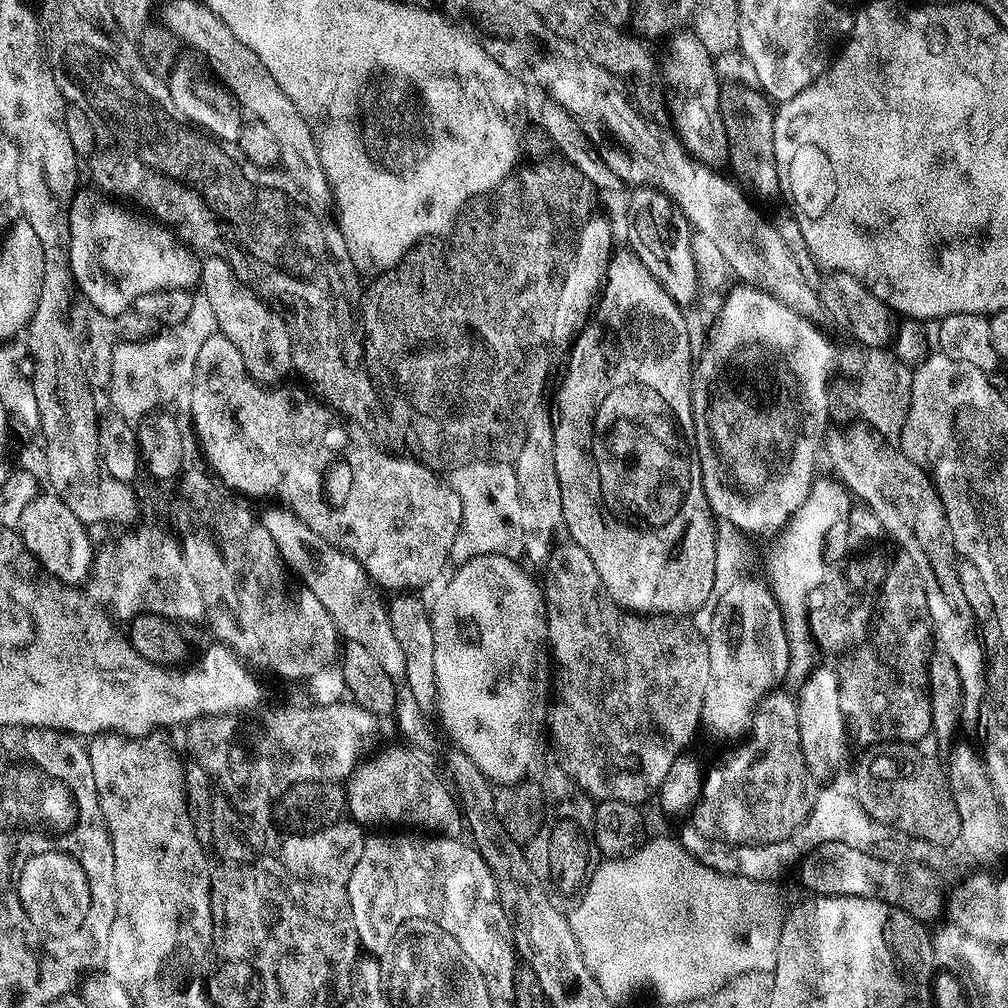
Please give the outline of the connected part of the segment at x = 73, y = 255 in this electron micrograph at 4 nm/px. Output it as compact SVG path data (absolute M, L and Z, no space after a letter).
M91 190L92 192L77 191L72 197L72 207L68 209L68 225L70 226L70 258L72 259L72 278L76 282L79 295L83 297L87 303L93 308L97 308L102 314L114 316L117 318L123 317L123 312L126 313L131 309L132 303L138 298L142 298L144 294L151 292L171 292L173 290L192 290L200 283L200 265L201 257L189 245L181 242L167 227L161 226L159 223L153 222L151 219L143 220L140 216L135 216L132 212L127 212L123 208L123 203L113 202L106 198L105 193L99 190Z

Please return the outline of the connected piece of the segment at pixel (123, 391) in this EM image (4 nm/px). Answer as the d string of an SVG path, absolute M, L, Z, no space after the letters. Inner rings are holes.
M197 293L192 300L190 314L178 325L173 327L172 334L158 336L142 342L121 341L112 351L111 358L111 382L108 394L112 402L113 411L122 415L126 422L134 426L139 424L147 415L158 409L170 406L174 402L184 412L190 410L190 398L193 397L193 374L194 362L197 361L198 353L208 338L217 333L217 320L214 318L214 310L211 309L209 299L203 293Z

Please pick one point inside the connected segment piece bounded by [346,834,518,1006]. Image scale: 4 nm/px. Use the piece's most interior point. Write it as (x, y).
(424, 876)

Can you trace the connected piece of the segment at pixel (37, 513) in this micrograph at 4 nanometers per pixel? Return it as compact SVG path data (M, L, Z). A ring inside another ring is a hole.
M37 493L22 510L16 529L27 549L35 554L37 563L50 575L73 586L89 577L94 546L88 538L87 527L56 493Z

